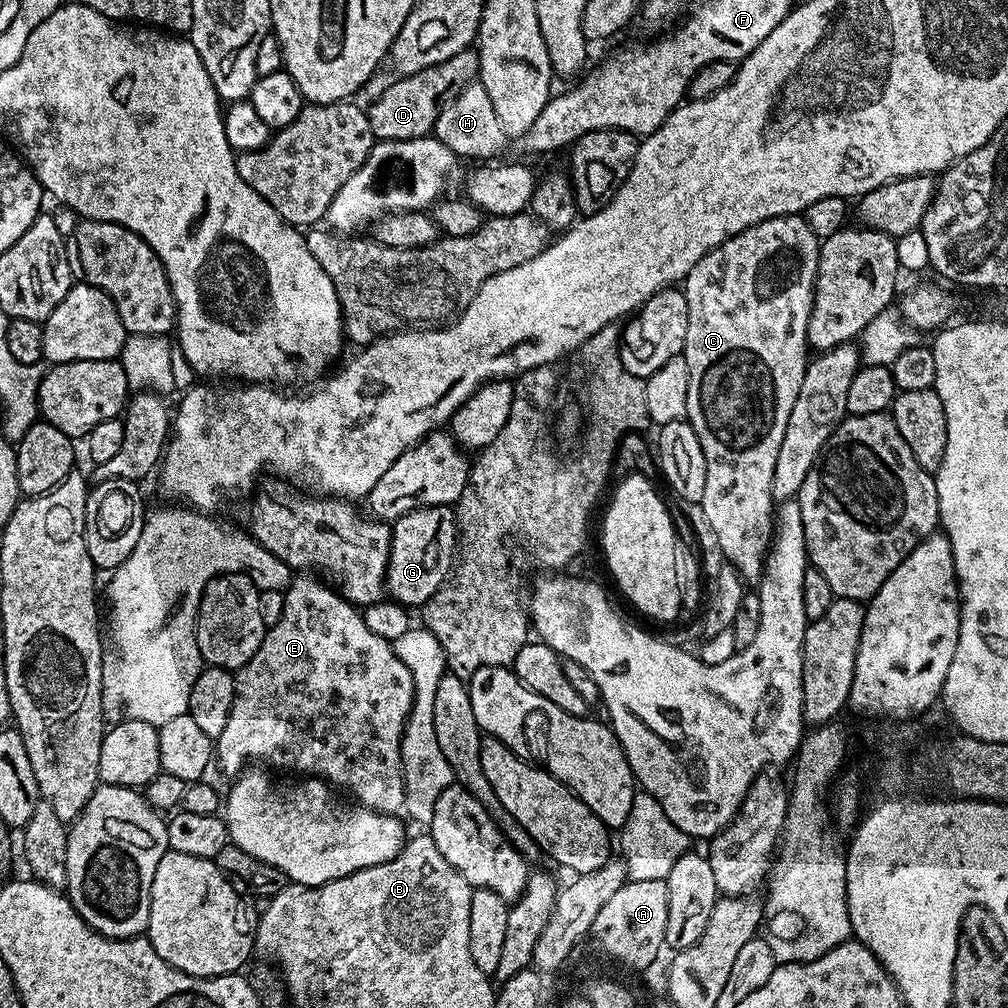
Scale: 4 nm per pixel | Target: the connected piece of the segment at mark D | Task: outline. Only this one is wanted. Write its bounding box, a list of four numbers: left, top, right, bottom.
[367,50,480,140]

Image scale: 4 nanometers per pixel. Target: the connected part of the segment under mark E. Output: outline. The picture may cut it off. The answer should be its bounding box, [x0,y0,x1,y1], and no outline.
[215,574,415,813]

